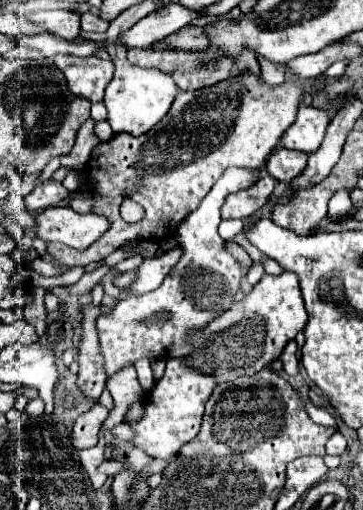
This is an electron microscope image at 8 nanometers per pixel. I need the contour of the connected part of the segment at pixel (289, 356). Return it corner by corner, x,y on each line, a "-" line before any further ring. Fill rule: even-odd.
290,341
290,343
284,347
284,351
282,351
282,355
280,355
280,361
282,361
282,365
284,365
284,371
286,371
288,375
296,375
296,373
298,373
296,341

